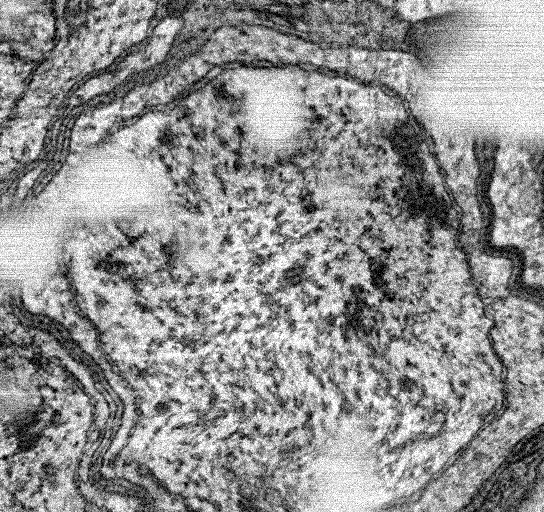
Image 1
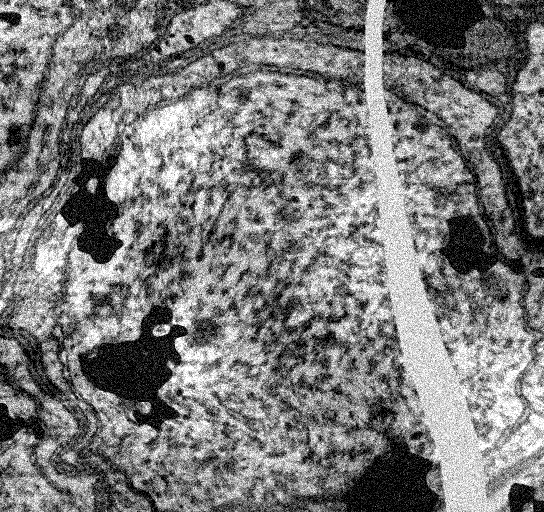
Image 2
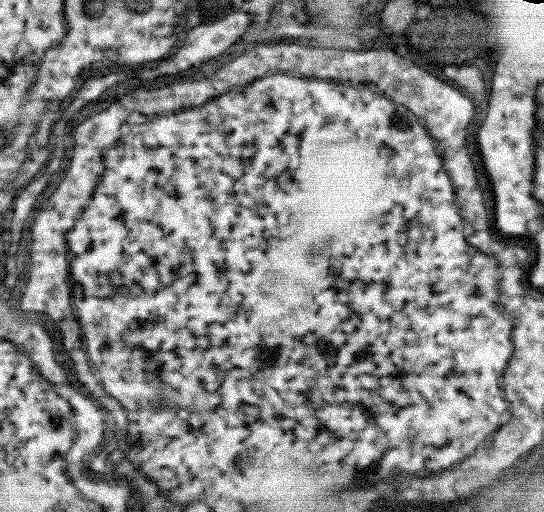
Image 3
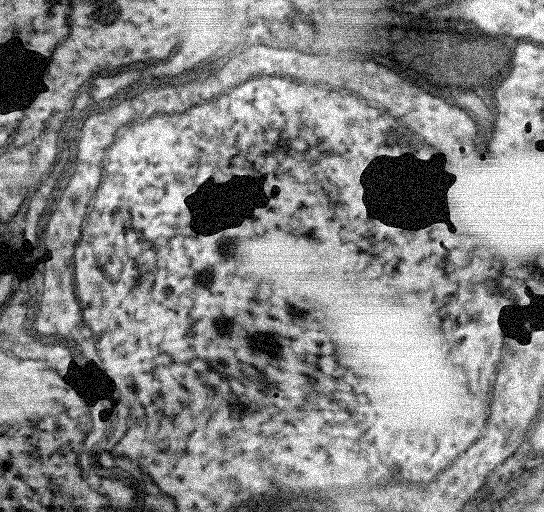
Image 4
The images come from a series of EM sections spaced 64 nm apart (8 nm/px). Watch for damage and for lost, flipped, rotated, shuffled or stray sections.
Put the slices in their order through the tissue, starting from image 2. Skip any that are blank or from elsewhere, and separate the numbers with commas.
2, 3, 4, 1

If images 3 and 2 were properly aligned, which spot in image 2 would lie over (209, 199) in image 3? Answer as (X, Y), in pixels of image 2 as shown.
(187, 199)

